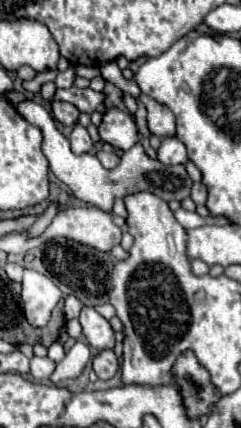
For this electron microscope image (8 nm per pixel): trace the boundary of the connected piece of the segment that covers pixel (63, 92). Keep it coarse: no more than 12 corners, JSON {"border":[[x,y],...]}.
{"border":[[57,89],[57,101],[73,103],[81,113],[101,111],[103,93],[93,89]]}

